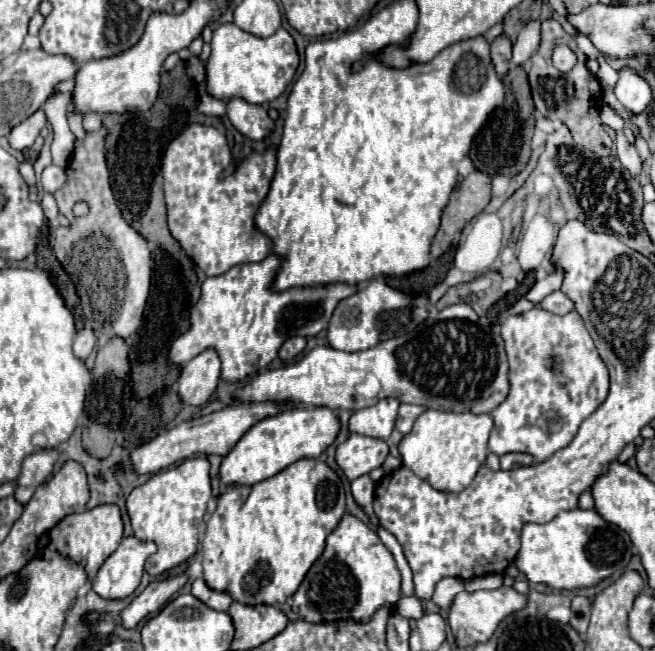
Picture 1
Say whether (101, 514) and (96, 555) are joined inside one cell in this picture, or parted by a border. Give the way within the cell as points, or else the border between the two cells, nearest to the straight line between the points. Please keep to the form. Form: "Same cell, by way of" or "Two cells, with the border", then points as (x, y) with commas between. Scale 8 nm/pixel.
Same cell, by way of (94, 547)

